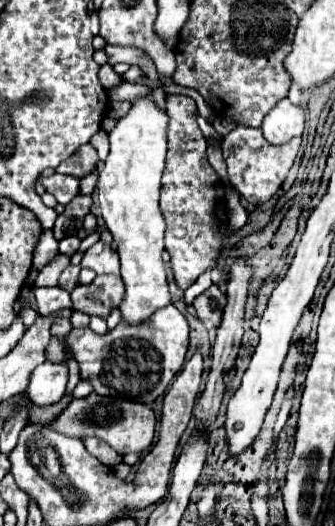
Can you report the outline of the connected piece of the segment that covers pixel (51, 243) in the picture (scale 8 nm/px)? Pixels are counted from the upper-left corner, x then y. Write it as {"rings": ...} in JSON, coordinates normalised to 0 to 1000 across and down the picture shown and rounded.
{"rings":[[[131,437],[119,449],[119,460],[107,468],[107,483],[101,483],[101,510],[125,510],[131,502],[143,502],[155,494],[155,487],[173,479],[173,460],[155,445],[155,437]]]}

